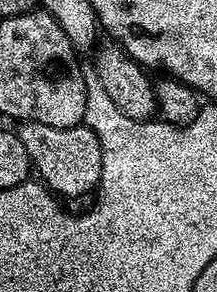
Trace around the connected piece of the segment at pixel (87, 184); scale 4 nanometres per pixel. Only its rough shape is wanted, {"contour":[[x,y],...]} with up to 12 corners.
{"contour":[[25,121],[16,134],[40,181],[77,198],[98,187],[100,141],[85,124]]}

